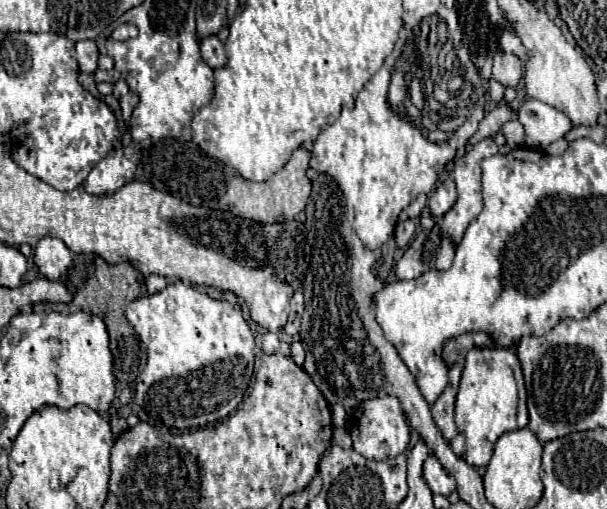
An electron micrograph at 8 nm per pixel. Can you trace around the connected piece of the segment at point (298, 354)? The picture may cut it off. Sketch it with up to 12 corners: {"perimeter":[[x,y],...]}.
{"perimeter":[[299,338],[291,342],[291,358],[297,366],[303,366],[306,352]]}

